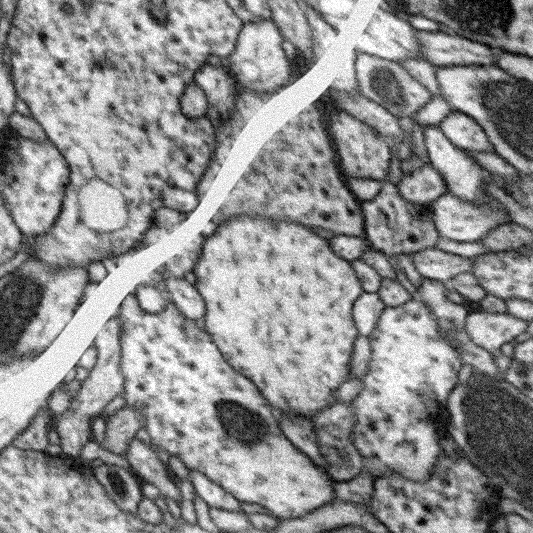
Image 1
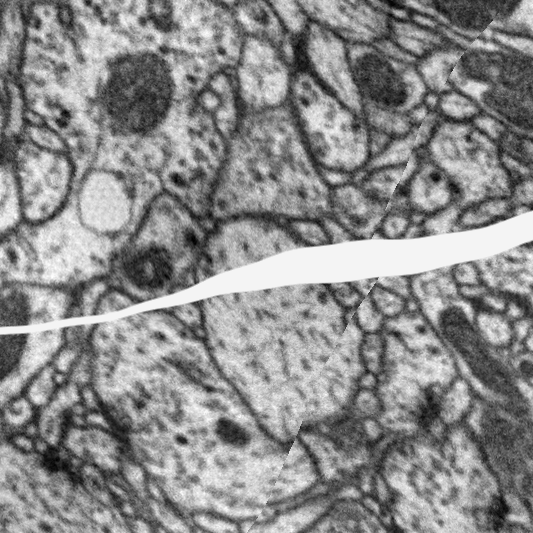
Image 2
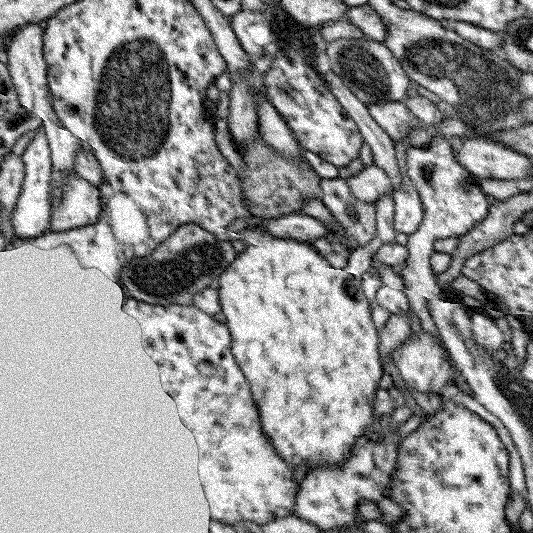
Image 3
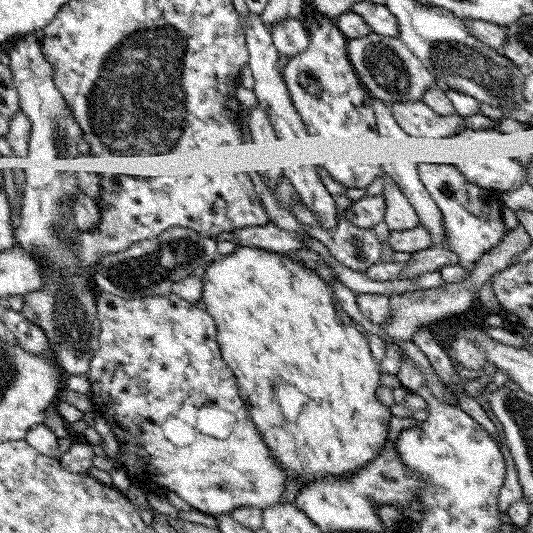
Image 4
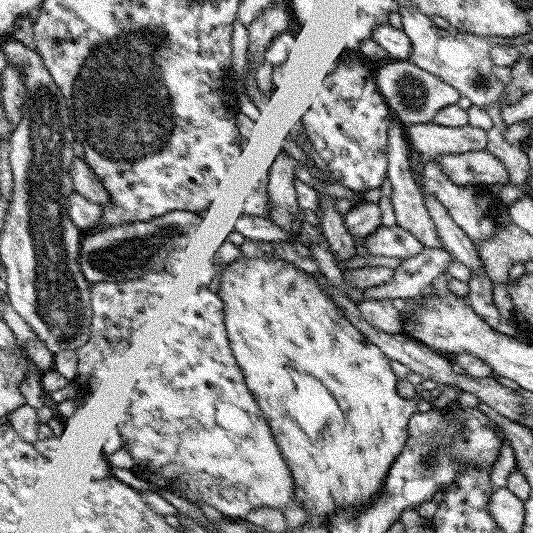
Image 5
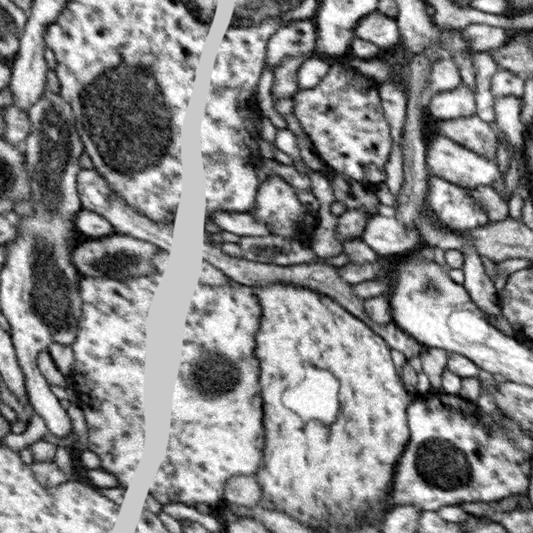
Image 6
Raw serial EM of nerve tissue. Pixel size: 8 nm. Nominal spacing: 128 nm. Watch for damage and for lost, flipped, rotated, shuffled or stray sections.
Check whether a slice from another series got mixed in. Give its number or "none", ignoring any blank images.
none

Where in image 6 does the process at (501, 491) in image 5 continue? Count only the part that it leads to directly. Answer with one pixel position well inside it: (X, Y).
(520, 524)

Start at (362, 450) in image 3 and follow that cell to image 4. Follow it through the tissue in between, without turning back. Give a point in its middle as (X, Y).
(335, 505)

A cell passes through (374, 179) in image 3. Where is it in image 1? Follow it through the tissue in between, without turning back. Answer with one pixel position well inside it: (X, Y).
(426, 186)

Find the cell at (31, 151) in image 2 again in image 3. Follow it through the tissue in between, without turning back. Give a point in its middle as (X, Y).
(82, 205)

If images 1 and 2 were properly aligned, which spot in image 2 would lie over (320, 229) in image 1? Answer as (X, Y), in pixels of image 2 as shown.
(298, 217)

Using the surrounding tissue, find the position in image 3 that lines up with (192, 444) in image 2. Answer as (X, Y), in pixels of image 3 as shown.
(201, 439)

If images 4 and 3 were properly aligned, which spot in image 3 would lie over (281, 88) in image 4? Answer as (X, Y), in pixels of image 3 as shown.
(260, 96)

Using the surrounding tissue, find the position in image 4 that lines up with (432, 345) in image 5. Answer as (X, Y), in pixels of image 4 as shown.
(421, 344)

